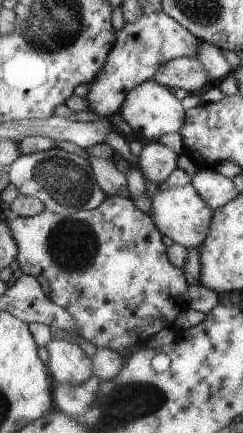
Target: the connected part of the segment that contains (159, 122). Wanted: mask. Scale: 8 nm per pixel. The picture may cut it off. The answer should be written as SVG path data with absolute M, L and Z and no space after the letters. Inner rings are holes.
M152 78L131 91L120 113L138 135L150 141L158 141L162 135L168 135L168 133L181 133L186 125L189 110L186 110L182 100L178 99L174 93L173 88L162 85L156 78Z

